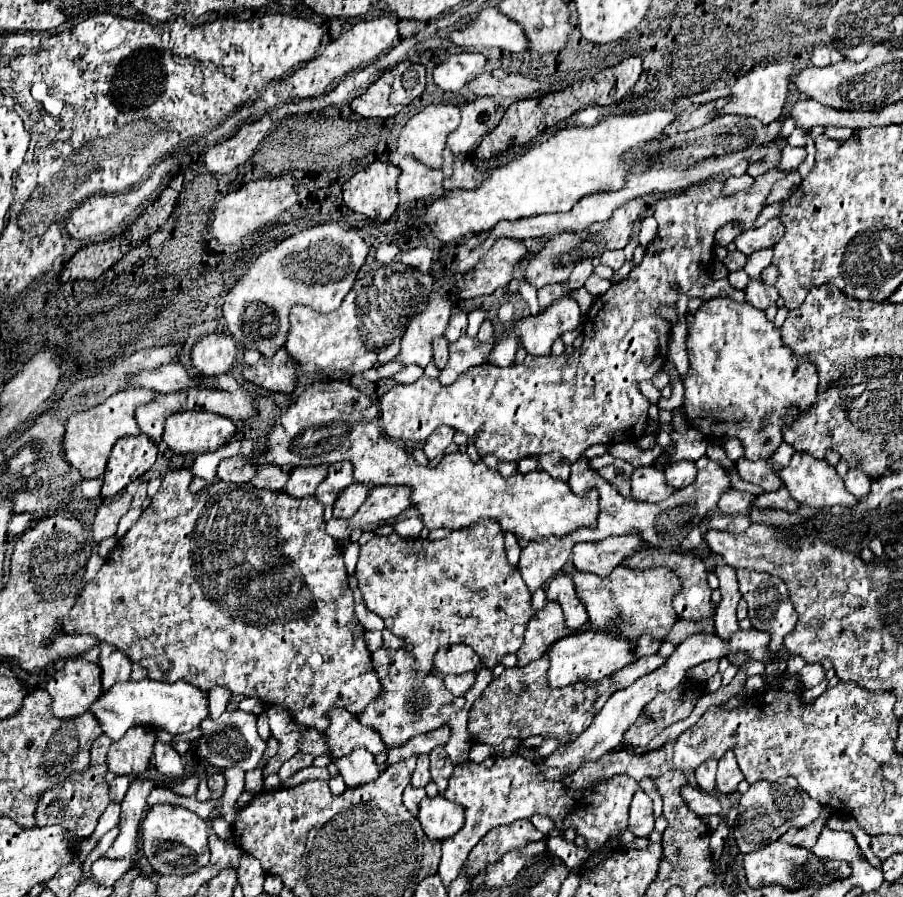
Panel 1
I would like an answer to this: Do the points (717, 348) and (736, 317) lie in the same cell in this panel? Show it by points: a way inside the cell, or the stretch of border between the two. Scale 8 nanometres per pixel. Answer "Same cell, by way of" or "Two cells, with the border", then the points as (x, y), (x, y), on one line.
Same cell, by way of (718, 323)

